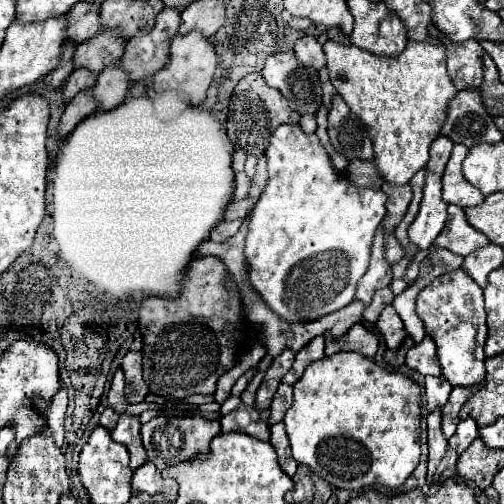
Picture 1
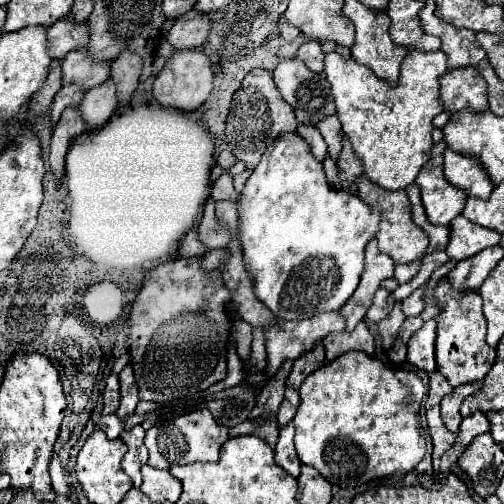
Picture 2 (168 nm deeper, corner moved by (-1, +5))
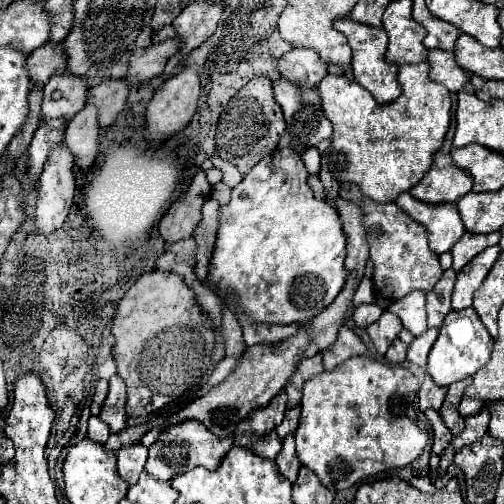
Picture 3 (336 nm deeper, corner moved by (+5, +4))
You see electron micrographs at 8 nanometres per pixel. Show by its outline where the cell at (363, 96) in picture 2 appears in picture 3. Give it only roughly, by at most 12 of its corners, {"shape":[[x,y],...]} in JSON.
{"shape":[[430,64],[378,104],[356,80],[318,84],[326,168],[392,202],[432,166],[450,124]]}

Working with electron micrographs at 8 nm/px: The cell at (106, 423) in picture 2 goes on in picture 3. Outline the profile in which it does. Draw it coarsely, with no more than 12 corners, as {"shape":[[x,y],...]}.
{"shape":[[90,416],[88,438],[106,442],[110,428],[98,416]]}

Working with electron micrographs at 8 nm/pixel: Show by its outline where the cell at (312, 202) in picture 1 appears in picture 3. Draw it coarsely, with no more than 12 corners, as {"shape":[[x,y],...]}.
{"shape":[[292,148],[220,208],[208,284],[254,322],[308,322],[346,234]]}

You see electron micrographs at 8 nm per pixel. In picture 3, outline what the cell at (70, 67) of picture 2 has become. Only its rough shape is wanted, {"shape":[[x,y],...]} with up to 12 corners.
{"shape":[[70,72],[44,86],[42,116],[70,120],[88,82]]}

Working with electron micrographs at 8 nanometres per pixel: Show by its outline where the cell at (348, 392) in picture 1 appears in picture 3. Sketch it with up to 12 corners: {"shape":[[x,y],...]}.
{"shape":[[352,356],[302,388],[298,460],[328,490],[414,462],[408,368]]}

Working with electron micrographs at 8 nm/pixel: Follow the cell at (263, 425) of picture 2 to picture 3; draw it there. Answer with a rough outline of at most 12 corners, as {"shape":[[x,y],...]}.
{"shape":[[274,432],[266,436],[236,434],[234,446],[272,460],[282,440]]}

